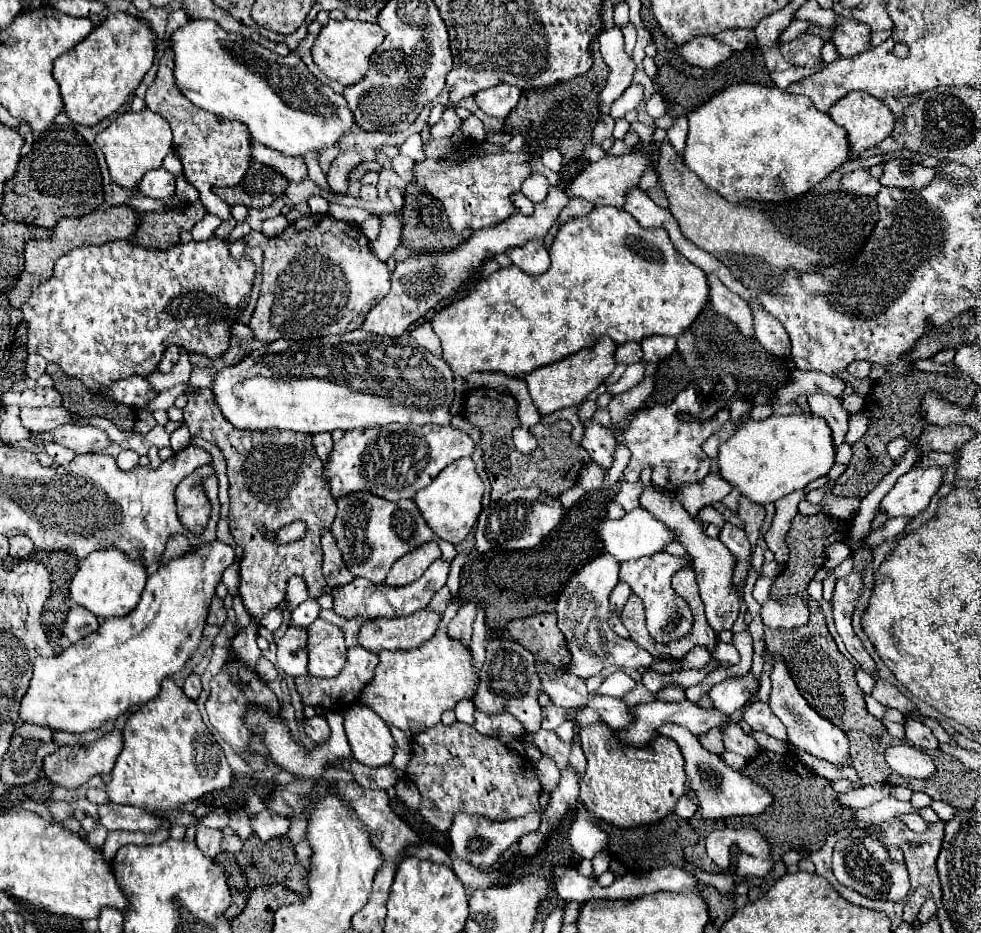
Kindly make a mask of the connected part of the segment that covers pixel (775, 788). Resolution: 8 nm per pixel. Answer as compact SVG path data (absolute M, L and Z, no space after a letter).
M762 751L756 759L748 761L742 773L754 783L760 783L768 791L772 791L772 795L776 797L774 805L770 805L764 813L760 813L758 817L744 817L742 821L744 827L756 829L764 835L764 839L768 839L776 863L782 863L782 855L790 849L804 849L808 853L812 853L812 849L820 849L830 837L830 831L840 831L854 817L854 811L844 809L836 803L838 793L828 785L828 781L816 777L810 769L806 769L792 751Z

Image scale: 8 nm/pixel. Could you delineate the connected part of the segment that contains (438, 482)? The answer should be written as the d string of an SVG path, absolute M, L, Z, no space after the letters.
M462 457L448 465L440 475L424 489L420 489L414 497L422 517L426 519L428 527L434 531L436 537L450 541L458 545L466 539L466 535L472 531L472 527L478 521L478 515L482 511L482 495L484 495L484 481L476 473L476 465L470 457Z

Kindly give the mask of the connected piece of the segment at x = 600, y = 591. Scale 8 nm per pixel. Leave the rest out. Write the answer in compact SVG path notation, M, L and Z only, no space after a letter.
M608 553L598 555L590 563L586 563L580 573L574 573L566 587L560 593L560 601L556 603L556 615L558 615L558 627L566 639L568 651L572 655L572 661L568 665L568 671L578 675L580 679L588 679L598 675L602 669L616 667L616 669L638 669L638 667L650 667L654 659L646 655L642 647L636 647L634 641L626 641L618 637L610 625L610 593L618 583L618 571L620 565L616 559Z

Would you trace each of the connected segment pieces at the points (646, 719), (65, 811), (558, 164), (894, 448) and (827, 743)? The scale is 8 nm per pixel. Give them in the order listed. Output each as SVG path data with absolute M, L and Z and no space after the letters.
M682 699L682 701L654 701L654 703L646 703L646 705L636 705L634 711L636 711L636 719L632 723L632 729L616 731L616 735L618 735L618 739L622 739L624 745L636 745L636 747L648 745L658 735L656 727L660 727L662 723L668 723L668 721L688 727L694 735L706 735L712 727L720 727L720 725L730 723L730 717L724 715L722 711L716 711L714 707L704 709L698 703L692 703L690 699Z
M54 801L54 803L50 803L48 805L48 811L50 811L50 815L56 819L56 821L64 821L64 819L68 819L68 817L72 817L72 807L70 807L70 803L58 803L58 801Z
M544 151L542 159L544 159L544 165L548 169L552 169L554 173L560 173L560 169L562 169L562 155L560 155L560 151Z
M896 437L896 439L892 439L892 441L886 445L886 451L888 451L888 455L890 455L892 459L896 459L896 461L898 461L900 457L904 457L904 453L906 453L908 445L910 445L910 441L908 441L908 439Z
M774 655L774 669L772 669L772 691L770 691L770 709L772 713L786 725L788 729L788 743L794 745L796 749L802 749L822 761L828 761L832 765L846 765L846 761L850 759L850 749L848 749L848 737L846 733L836 727L834 723L830 723L828 719L824 719L822 715L818 715L808 701L804 701L802 693L798 691L794 679L790 677L790 671L784 663L784 659L780 655Z

